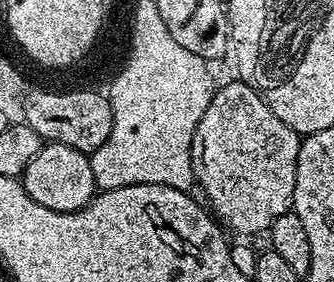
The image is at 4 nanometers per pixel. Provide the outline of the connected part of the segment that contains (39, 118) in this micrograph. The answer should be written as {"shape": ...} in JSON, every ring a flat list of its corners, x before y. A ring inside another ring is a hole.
{"shape":[[82,86,74,87,74,94,69,96,53,96,36,93,28,100,23,123,30,126,30,130,38,130,38,134,45,142,74,146,74,150,91,154,110,138,114,126,114,114,103,91,91,92]]}

